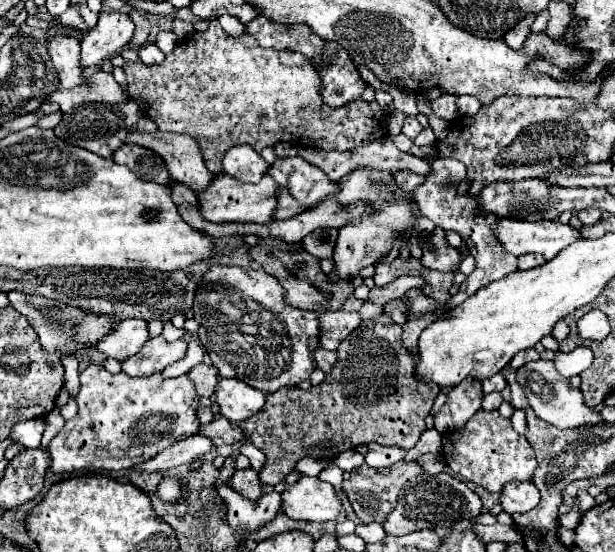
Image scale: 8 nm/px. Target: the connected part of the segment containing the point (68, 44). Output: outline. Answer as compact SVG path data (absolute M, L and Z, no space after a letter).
M51 36L47 46L55 70L59 74L63 88L75 88L81 84L87 84L87 78L83 76L83 66L79 58L79 40L71 36Z

